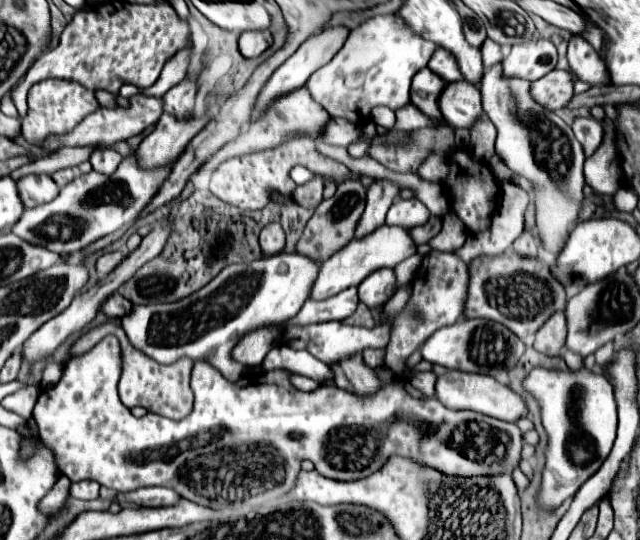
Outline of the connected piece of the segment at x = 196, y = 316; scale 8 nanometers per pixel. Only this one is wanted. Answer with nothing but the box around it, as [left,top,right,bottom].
[121,253,319,383]

